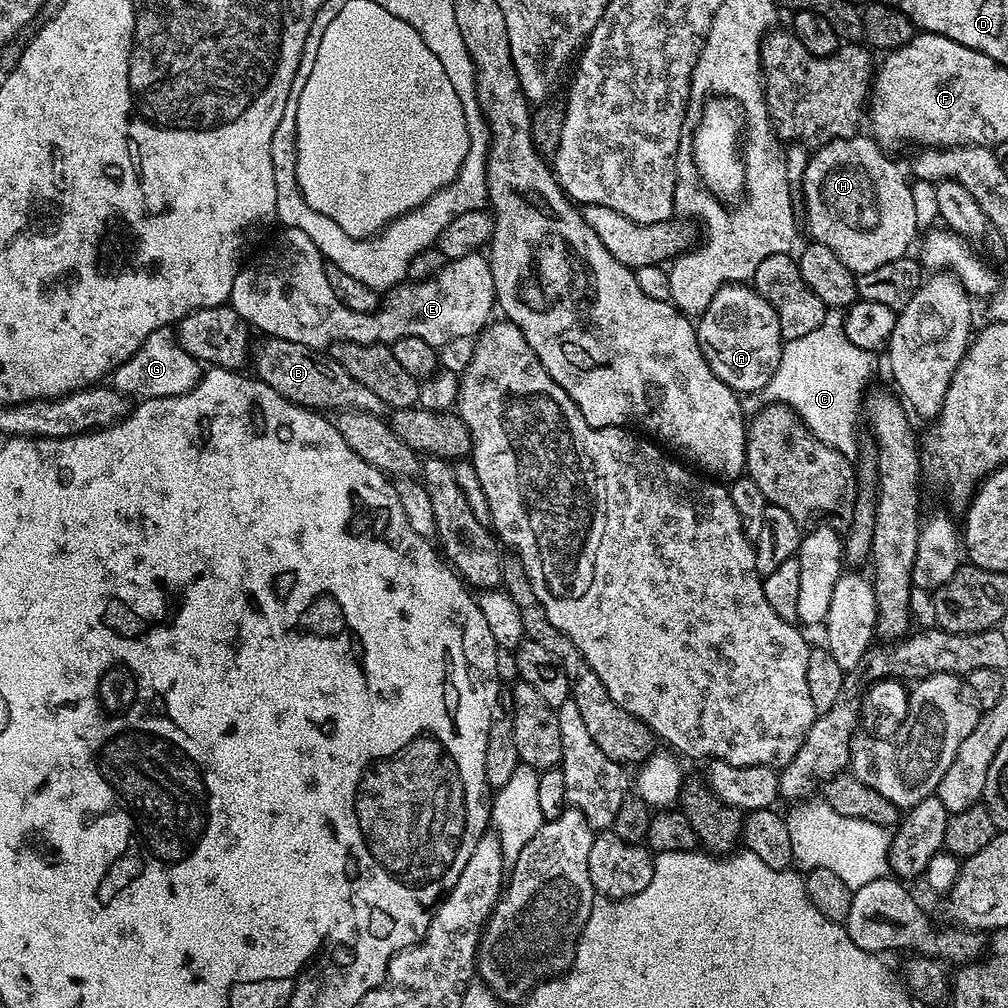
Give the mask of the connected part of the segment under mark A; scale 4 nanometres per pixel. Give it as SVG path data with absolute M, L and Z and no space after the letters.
M726 282L722 286L722 290L718 290L718 294L714 294L714 298L710 298L710 306L706 306L706 310L695 321L695 325L698 346L710 366L710 370L714 370L714 374L718 374L718 378L722 378L722 382L726 382L726 386L730 386L737 394L763 393L774 370L778 370L778 362L784 349L784 344L780 339L778 314L774 310L774 306L770 306L770 302L766 302L766 298L759 296L756 289L747 283L730 284Z

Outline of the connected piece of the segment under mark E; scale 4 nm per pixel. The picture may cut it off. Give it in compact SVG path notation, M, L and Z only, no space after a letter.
M285 227L284 232L280 232L252 261L245 263L237 272L234 278L234 286L232 287L232 294L230 297L230 306L236 311L239 316L245 320L253 329L256 328L265 337L277 336L278 338L286 338L290 342L298 342L304 344L308 348L317 350L327 349L329 346L343 342L346 344L387 344L392 345L395 340L400 336L413 336L414 338L422 338L422 342L426 342L431 348L440 350L443 349L443 344L452 344L455 340L464 340L475 337L481 330L487 328L490 321L493 319L492 308L494 312L494 305L496 304L496 291L494 290L494 278L492 277L492 268L488 265L487 255L481 254L479 251L467 252L462 258L457 260L449 260L445 263L444 269L436 276L429 277L428 280L417 280L415 282L401 282L391 289L383 297L382 303L379 308L374 312L359 312L358 310L350 310L350 306L342 306L342 302L338 302L338 298L334 298L334 290L330 290L330 282L326 278L326 270L324 265L325 258L318 250L318 246L314 246L314 242L310 242L310 237L302 234L302 230L297 228Z

